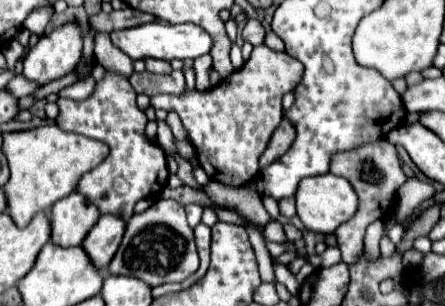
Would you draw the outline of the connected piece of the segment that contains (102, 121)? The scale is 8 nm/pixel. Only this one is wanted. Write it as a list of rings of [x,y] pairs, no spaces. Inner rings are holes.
[[[106,69],[104,79],[96,83],[94,93],[88,99],[74,101],[62,97],[58,99],[58,105],[60,115],[56,119],[56,125],[60,129],[78,131],[80,135],[100,139],[110,147],[110,157],[106,157],[102,165],[80,179],[78,191],[96,203],[102,213],[112,213],[128,221],[134,213],[134,205],[140,199],[148,199],[160,193],[168,181],[166,153],[144,133],[148,119],[136,105],[136,91],[124,75]]]

